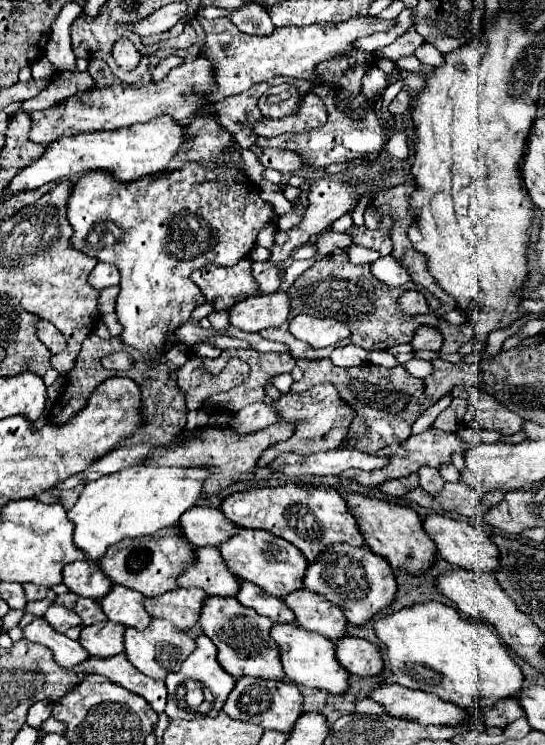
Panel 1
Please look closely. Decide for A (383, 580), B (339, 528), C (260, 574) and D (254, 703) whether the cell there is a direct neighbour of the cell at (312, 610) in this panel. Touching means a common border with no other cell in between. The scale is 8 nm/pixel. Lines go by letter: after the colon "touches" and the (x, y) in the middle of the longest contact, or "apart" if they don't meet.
A: touches (329, 601)
B: apart
C: touches (293, 590)
D: apart

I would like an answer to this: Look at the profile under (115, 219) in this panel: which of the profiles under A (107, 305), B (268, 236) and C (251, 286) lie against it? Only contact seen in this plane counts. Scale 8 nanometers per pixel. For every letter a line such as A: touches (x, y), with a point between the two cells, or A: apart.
A: touches (116, 299)
B: touches (260, 230)
C: touches (205, 266)

